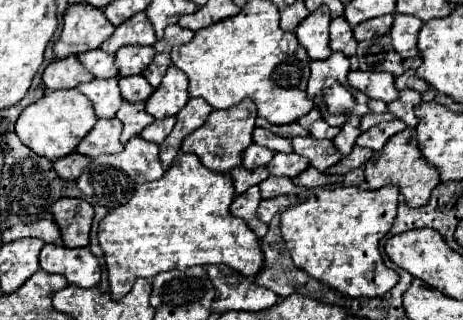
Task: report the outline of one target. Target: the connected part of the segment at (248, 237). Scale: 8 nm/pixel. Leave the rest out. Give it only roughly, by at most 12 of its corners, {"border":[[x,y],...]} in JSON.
{"border":[[185,152],[99,222],[111,298],[263,266],[235,186]]}

